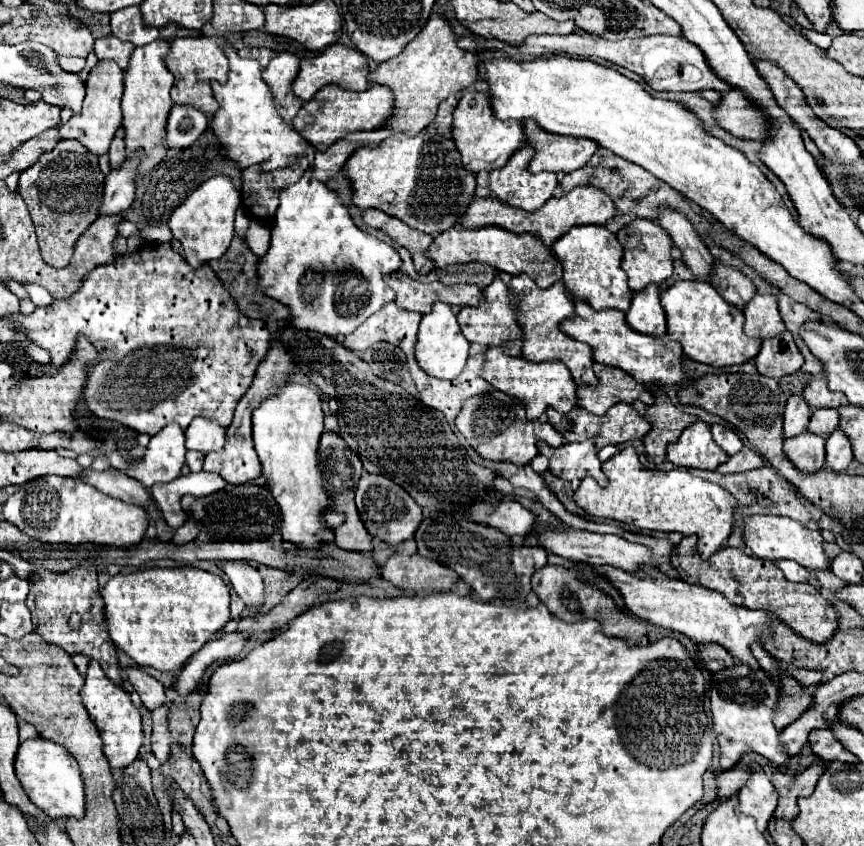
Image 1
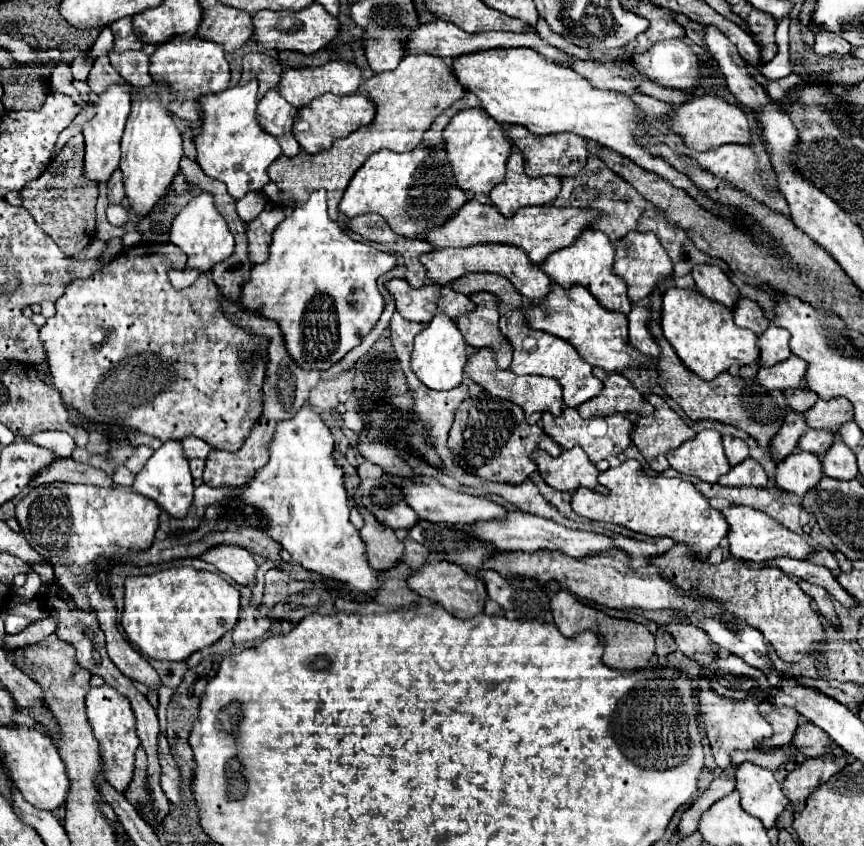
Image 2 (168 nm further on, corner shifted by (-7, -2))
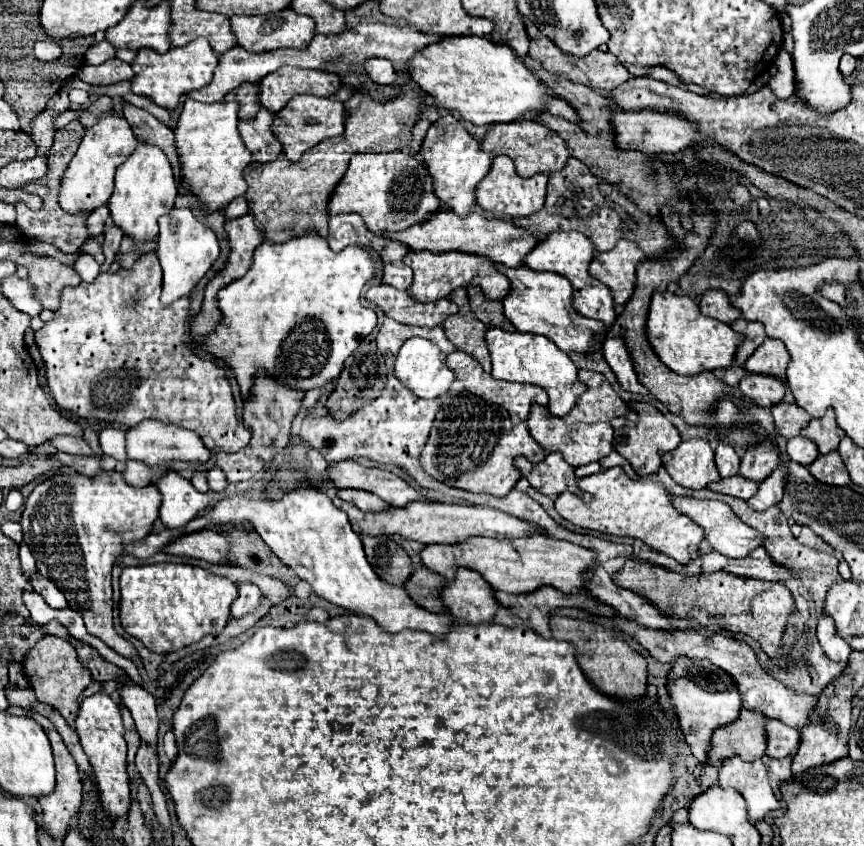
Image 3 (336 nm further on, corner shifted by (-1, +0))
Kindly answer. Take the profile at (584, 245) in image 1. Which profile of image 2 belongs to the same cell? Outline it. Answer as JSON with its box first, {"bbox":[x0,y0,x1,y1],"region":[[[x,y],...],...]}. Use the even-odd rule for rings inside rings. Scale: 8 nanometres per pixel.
{"bbox":[542,228,632,314],"region":[[[586,228],[572,246],[556,250],[542,262],[542,270],[548,274],[548,278],[560,286],[574,286],[580,284],[590,290],[590,294],[612,312],[628,314],[632,310],[632,304],[626,296],[626,284],[620,280],[620,276],[612,274],[612,262],[614,262],[614,246],[608,240],[608,236],[596,232],[594,228]]]}

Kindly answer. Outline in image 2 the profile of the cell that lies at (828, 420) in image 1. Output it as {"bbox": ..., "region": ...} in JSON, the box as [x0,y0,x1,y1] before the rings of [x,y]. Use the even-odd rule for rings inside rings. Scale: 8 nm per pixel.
{"bbox":[798,430,834,456],"region":[[[806,430],[806,434],[800,436],[798,442],[798,452],[810,452],[816,456],[824,456],[826,450],[834,444],[834,436],[832,432],[824,432],[824,430]]]}

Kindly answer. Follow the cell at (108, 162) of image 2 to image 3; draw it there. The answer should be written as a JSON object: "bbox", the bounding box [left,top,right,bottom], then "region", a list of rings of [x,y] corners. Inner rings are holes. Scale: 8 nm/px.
{"bbox":[60,112,136,214],"region":[[[104,112],[102,116],[98,116],[98,122],[86,130],[76,156],[62,176],[60,206],[68,214],[76,214],[92,212],[94,208],[106,204],[114,190],[114,172],[126,160],[126,156],[132,154],[130,150],[134,150],[134,146],[136,136],[126,118],[122,118],[118,112]]]}

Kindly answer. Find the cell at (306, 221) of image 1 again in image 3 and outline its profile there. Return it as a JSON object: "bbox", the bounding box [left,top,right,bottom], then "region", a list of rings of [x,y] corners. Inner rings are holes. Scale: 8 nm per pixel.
{"bbox":[198,230,376,396],"region":[[[306,230],[302,236],[280,244],[264,240],[254,252],[252,268],[218,292],[218,308],[224,314],[224,320],[210,336],[198,340],[198,344],[216,358],[222,358],[234,370],[242,396],[248,394],[252,376],[264,370],[298,390],[322,386],[328,380],[338,378],[344,360],[376,326],[376,312],[362,304],[362,290],[366,282],[374,278],[374,272],[376,264],[368,250],[346,246],[336,254],[314,230]]]}

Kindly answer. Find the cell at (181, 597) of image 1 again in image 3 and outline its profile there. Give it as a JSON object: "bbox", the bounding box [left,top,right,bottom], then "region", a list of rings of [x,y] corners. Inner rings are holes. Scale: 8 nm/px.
{"bbox":[120,562,238,654],"region":[[[164,562],[124,568],[120,574],[120,592],[122,628],[148,650],[170,654],[200,642],[208,634],[222,632],[230,616],[230,604],[236,600],[238,586],[200,566]]]}

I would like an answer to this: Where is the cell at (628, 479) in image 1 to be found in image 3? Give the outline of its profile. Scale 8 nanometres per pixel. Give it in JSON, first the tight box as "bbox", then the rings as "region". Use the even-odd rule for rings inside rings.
{"bbox":[554,466,704,564],"region":[[[614,466],[592,476],[580,478],[578,486],[580,490],[590,492],[594,496],[592,502],[586,504],[576,494],[562,492],[554,504],[558,514],[576,526],[616,536],[640,538],[654,550],[676,558],[680,564],[688,564],[692,560],[692,554],[698,552],[700,542],[704,540],[702,528],[694,524],[692,518],[686,518],[686,514],[678,514],[678,510],[674,510],[674,496],[664,488],[662,482],[632,480],[620,466]]]}

